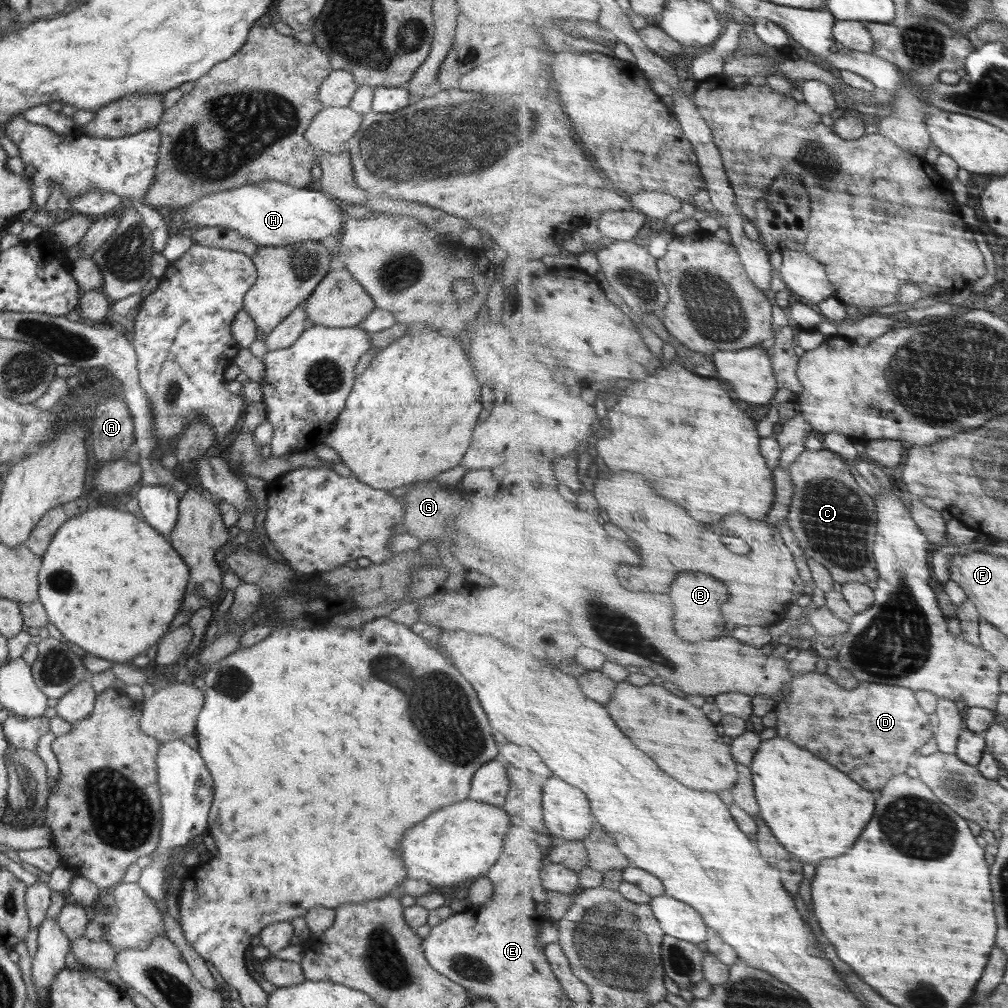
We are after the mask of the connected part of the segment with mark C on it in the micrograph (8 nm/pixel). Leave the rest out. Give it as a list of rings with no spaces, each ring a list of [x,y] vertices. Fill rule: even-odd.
[[[824,448],[813,452],[806,449],[790,467],[790,474],[796,493],[788,519],[808,558],[824,564],[842,585],[851,582],[875,585],[881,577],[875,558],[878,504],[858,484],[849,461]]]

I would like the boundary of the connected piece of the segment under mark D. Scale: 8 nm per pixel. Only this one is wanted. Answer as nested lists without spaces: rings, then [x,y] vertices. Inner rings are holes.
[[[811,671],[794,677],[793,688],[788,701],[782,701],[776,708],[779,720],[776,729],[784,738],[814,750],[820,758],[834,762],[840,770],[846,770],[856,782],[862,782],[866,790],[884,790],[894,778],[906,774],[911,765],[916,764],[918,751],[930,740],[934,740],[934,730],[930,713],[918,700],[917,691],[893,684],[861,684],[856,690],[846,690],[834,677],[826,673]]]

